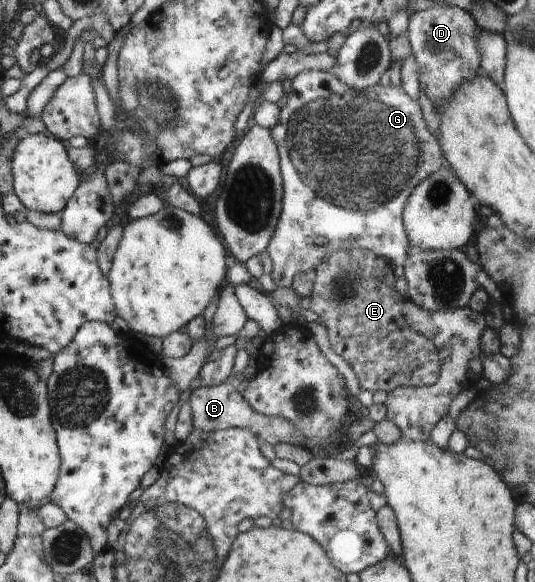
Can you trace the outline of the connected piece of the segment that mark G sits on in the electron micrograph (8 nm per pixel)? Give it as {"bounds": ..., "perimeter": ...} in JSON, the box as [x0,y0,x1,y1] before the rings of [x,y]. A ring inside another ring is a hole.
{"bounds":[266,70,446,286],"perimeter":[[[309,70],[297,75],[292,82],[291,92],[279,103],[278,122],[269,129],[279,149],[280,172],[285,173],[285,217],[281,217],[281,229],[277,229],[273,245],[266,249],[273,261],[270,275],[275,285],[291,286],[297,273],[306,273],[314,281],[316,267],[338,249],[369,250],[392,266],[403,266],[411,246],[403,219],[407,198],[421,181],[446,166],[438,138],[429,132],[419,102],[407,96],[401,86],[377,84],[369,90],[353,89],[330,71]],[[313,167],[321,169],[321,173],[347,173],[311,175],[315,173]]]}

